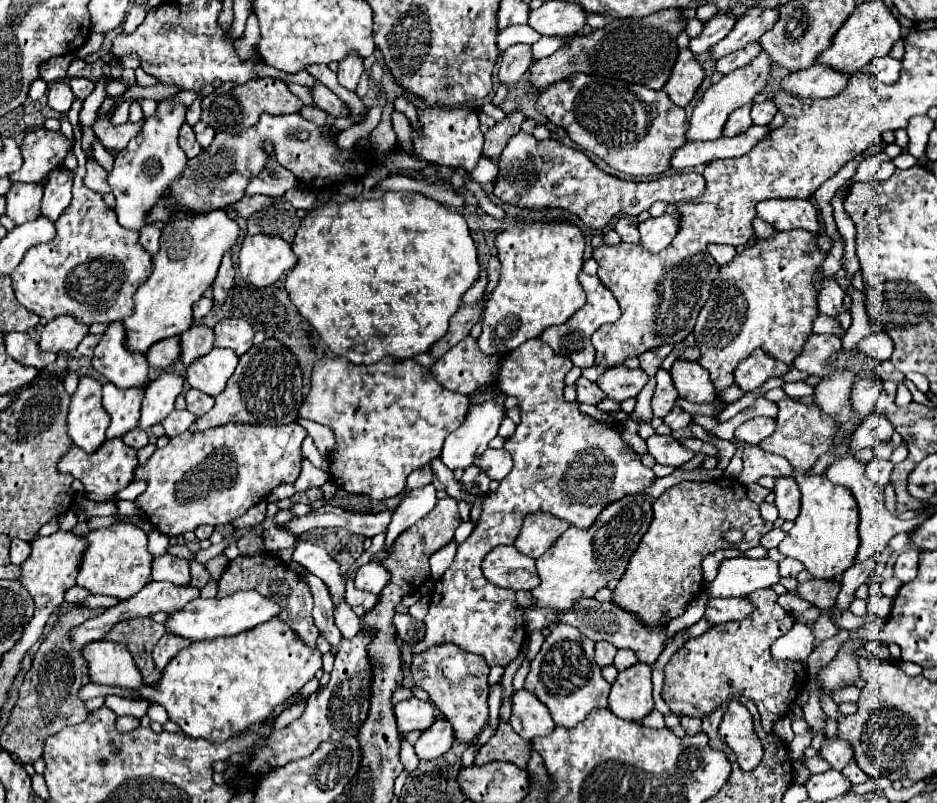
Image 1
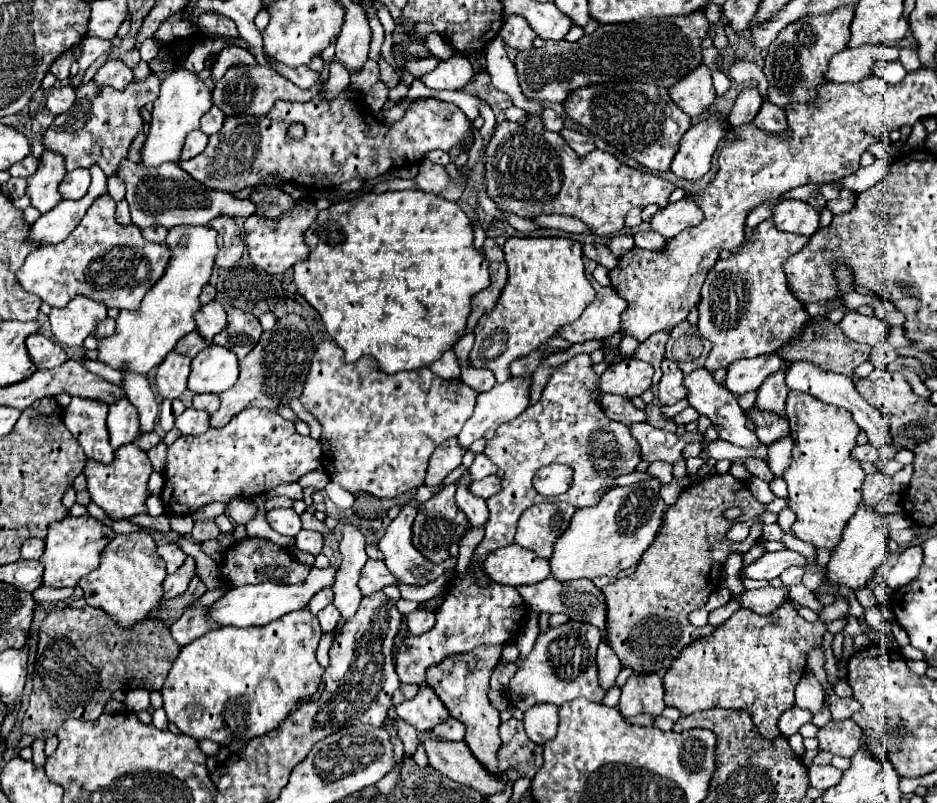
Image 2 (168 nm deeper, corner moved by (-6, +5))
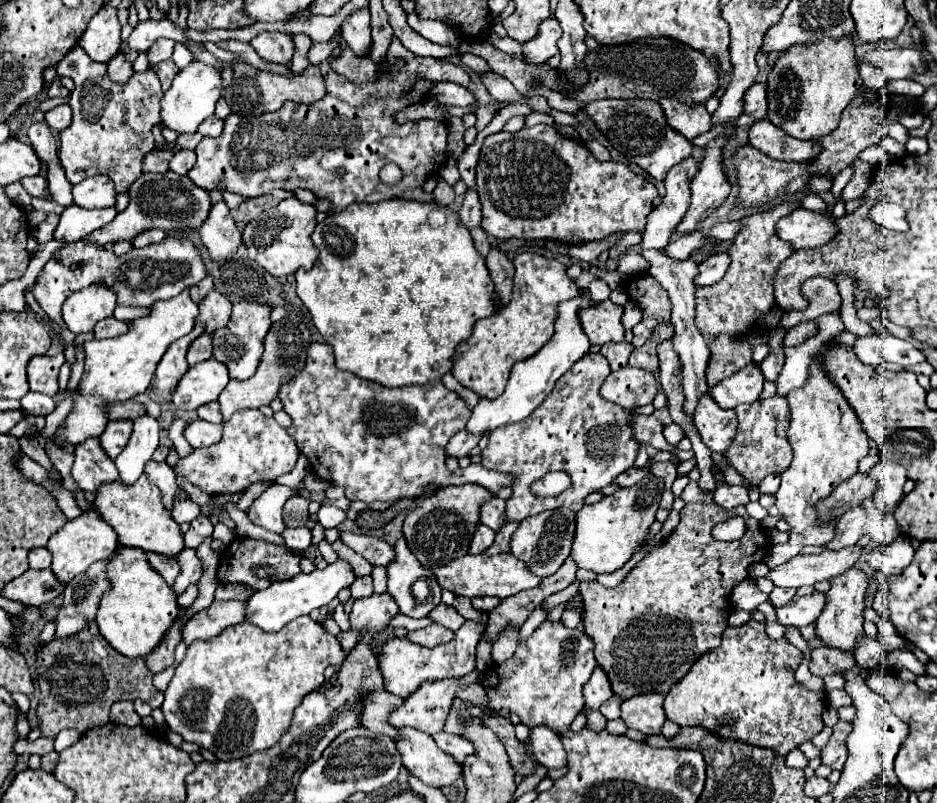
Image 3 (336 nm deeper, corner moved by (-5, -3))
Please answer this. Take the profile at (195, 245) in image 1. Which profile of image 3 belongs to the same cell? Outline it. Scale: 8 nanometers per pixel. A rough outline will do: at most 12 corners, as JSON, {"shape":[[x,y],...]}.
{"shape":[[189,290],[129,332],[85,342],[85,372],[55,444],[99,438],[107,406],[151,386],[197,318]]}

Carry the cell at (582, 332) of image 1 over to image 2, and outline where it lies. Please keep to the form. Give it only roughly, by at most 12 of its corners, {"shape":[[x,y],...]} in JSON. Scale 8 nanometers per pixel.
{"shape":[[600,286],[582,316],[558,330],[568,342],[602,340],[618,332],[626,302]]}

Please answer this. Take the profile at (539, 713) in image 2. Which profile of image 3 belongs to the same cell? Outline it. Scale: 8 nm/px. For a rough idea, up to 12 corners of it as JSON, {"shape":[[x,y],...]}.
{"shape":[[531,732],[531,746],[545,768],[567,766],[559,734]]}

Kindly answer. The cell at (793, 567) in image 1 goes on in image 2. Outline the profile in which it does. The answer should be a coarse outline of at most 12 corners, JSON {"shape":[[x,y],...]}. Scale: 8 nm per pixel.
{"shape":[[792,566],[780,574],[786,586],[800,584],[806,568]]}

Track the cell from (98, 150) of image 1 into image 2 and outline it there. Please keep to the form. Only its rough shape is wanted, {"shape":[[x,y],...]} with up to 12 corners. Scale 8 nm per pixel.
{"shape":[[124,158],[132,222],[210,224],[252,216],[252,200],[208,190],[176,162]]}

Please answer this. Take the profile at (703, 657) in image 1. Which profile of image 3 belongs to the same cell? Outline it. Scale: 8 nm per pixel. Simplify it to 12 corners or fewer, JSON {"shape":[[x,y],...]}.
{"shape":[[763,622],[723,632],[665,696],[667,720],[787,756],[825,694]]}

